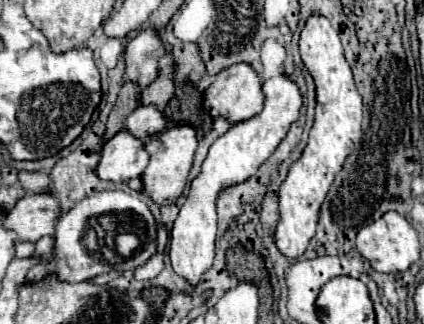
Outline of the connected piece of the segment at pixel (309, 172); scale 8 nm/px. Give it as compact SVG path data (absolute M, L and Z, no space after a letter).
M310 16L310 20L306 22L306 26L302 28L302 34L300 34L300 56L302 56L302 62L308 68L308 72L312 74L314 84L316 84L316 120L314 120L314 126L310 130L308 146L304 148L300 160L296 160L292 164L292 168L288 172L288 178L284 180L284 184L280 186L280 192L278 192L280 222L278 222L278 228L276 228L276 246L288 258L298 258L306 252L310 240L316 234L318 216L320 216L320 208L326 200L326 194L328 194L336 174L342 170L346 158L354 152L354 148L360 144L360 138L362 138L362 96L358 94L358 90L354 86L352 68L344 58L340 38L326 18Z

